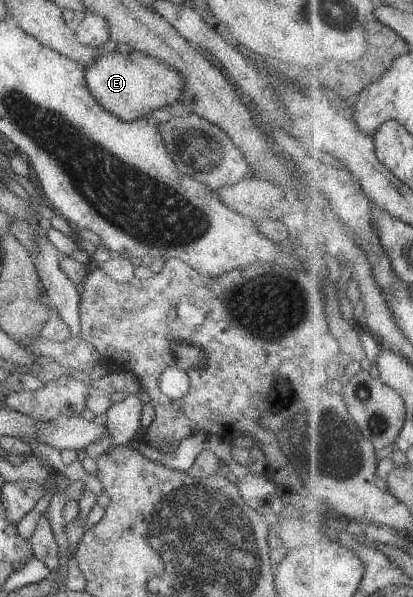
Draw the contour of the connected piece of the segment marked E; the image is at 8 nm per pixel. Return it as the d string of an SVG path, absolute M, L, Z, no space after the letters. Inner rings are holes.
M137 51L131 54L103 52L97 62L85 70L84 78L93 100L118 120L127 122L147 117L148 112L153 110L171 106L179 101L179 94L183 90L183 80L173 66Z

